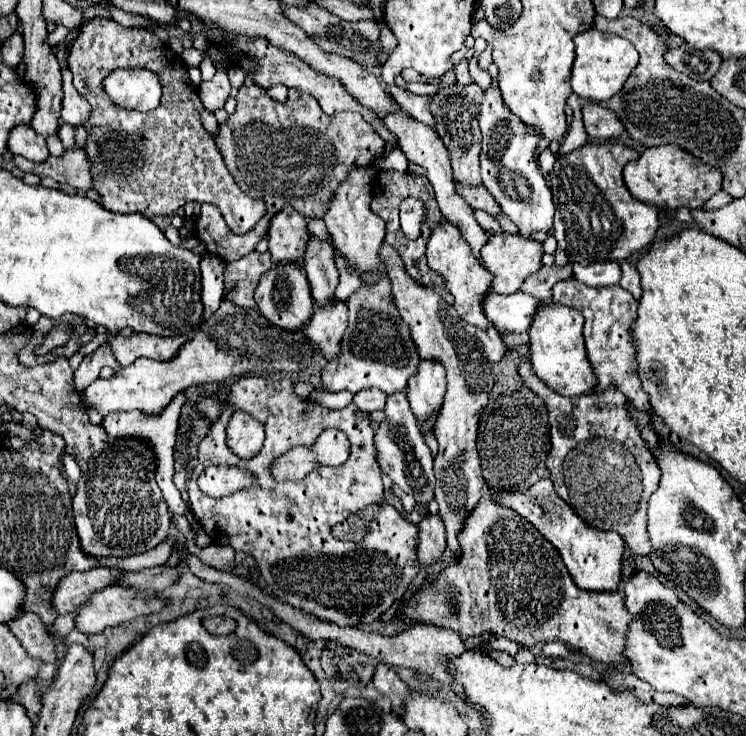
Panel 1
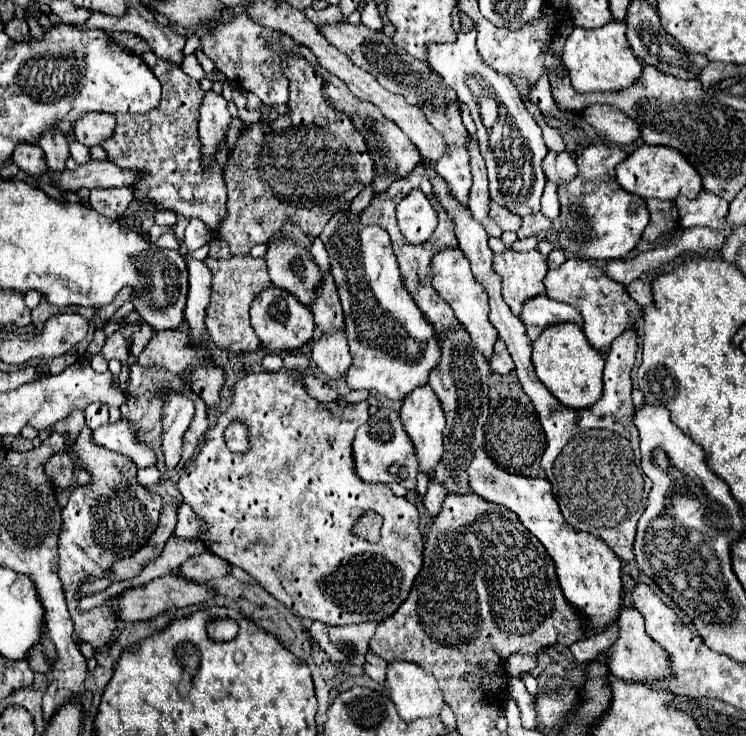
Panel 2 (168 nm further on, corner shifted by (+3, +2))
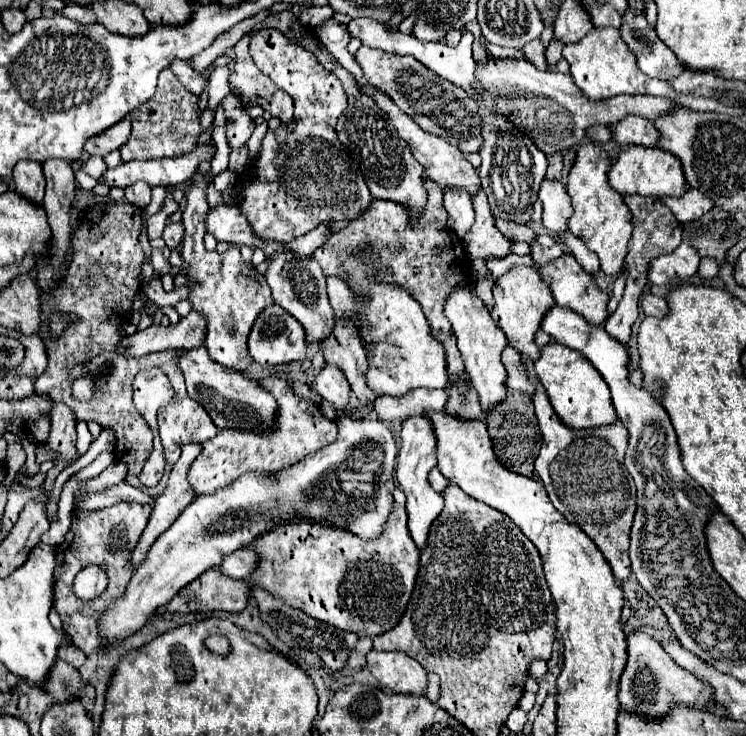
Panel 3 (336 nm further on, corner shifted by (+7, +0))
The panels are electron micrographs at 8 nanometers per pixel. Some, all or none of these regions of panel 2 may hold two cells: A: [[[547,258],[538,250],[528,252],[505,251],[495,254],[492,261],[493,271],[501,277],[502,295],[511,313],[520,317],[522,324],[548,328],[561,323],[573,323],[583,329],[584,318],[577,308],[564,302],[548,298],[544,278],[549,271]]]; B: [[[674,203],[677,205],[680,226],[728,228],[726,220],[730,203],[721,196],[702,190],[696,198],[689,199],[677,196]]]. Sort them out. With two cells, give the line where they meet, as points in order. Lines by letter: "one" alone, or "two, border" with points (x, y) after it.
A: two, border (545, 294), (541, 293), (529, 299), (522, 306), (520, 317)
B: one

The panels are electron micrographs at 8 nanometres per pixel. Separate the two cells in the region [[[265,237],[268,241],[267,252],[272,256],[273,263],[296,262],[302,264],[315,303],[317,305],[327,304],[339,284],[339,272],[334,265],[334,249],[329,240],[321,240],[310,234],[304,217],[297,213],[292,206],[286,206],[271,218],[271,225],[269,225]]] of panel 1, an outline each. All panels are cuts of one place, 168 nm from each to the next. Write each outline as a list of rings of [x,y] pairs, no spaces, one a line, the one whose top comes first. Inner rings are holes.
[[[286,206],[271,218],[266,233],[268,250],[273,263],[296,262],[302,264],[310,233],[302,214]]]
[[[310,234],[302,265],[317,305],[327,304],[339,284],[339,272],[334,263],[334,249],[329,240]]]

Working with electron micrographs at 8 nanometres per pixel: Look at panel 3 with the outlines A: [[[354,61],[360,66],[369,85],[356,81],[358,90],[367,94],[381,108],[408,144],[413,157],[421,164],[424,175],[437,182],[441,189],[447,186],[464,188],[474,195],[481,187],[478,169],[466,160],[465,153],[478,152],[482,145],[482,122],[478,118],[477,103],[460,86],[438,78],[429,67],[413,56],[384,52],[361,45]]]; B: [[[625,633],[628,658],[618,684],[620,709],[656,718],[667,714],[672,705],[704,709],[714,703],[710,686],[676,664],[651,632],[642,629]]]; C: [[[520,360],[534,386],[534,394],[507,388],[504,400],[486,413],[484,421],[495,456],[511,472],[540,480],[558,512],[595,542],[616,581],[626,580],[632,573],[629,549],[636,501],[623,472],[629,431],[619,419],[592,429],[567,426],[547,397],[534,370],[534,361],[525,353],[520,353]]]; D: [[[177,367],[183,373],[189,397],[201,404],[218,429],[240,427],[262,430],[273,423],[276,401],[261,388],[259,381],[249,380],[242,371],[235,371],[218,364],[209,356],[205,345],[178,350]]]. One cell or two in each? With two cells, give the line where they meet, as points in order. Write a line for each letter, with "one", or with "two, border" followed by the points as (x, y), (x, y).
A: two, border (369, 85), (381, 90), (419, 125), (447, 139), (464, 153)
B: one
C: two, border (530, 395), (533, 412), (541, 434), (541, 445), (533, 462), (538, 478)
D: one

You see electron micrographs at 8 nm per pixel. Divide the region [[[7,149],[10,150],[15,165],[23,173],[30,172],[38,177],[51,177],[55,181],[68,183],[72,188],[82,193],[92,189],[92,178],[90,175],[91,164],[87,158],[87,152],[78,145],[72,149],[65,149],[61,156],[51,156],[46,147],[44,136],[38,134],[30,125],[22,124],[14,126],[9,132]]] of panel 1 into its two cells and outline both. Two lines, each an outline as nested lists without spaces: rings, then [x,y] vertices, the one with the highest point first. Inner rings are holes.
[[[27,124],[14,126],[10,130],[7,149],[12,155],[20,155],[31,162],[44,162],[50,156],[44,136]]]
[[[78,145],[65,149],[61,156],[49,156],[44,162],[31,162],[20,155],[14,155],[15,165],[23,173],[30,172],[38,177],[51,177],[55,181],[68,183],[82,193],[92,189],[91,164],[87,152]]]

